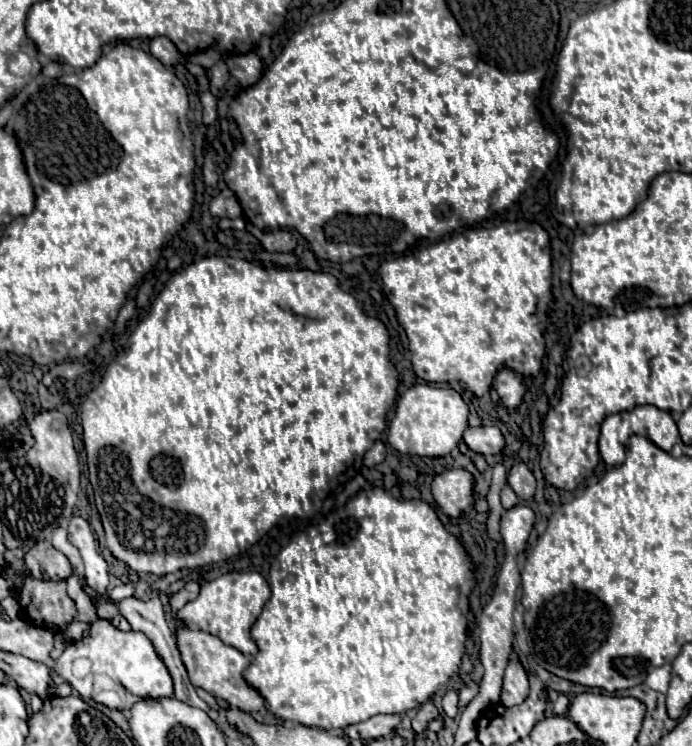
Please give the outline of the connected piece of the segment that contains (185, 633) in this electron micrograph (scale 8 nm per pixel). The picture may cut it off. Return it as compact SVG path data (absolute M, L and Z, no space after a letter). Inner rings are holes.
M180 628L180 630L174 630L174 634L178 640L178 650L180 650L184 666L188 670L190 682L194 686L204 688L206 692L214 694L216 698L224 698L230 706L236 706L244 712L264 710L264 698L242 676L242 672L250 664L248 656L244 656L240 650L236 650L232 646L226 646L220 638L206 634L202 630L196 630L196 628Z

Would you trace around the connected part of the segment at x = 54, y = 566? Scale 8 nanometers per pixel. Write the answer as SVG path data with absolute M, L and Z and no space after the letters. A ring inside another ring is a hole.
M48 540L36 542L30 550L26 550L24 562L36 578L68 578L70 576L68 558L62 552L58 552Z

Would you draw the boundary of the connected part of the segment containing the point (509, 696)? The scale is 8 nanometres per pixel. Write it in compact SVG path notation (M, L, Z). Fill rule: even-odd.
M514 654L508 662L506 674L504 674L504 684L502 684L502 696L500 702L504 706L516 706L522 704L528 698L530 686L528 686L528 674L524 666L520 664L520 658Z

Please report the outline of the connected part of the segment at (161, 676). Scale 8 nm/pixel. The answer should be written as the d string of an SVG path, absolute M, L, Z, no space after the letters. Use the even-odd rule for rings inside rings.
M96 618L90 624L88 636L66 646L62 656L52 662L52 670L78 690L82 698L92 698L94 702L102 702L110 708L130 708L134 698L162 698L174 694L170 672L162 658L158 658L154 644L146 634L136 630L118 630L102 618ZM102 682L122 682L124 690L102 688Z

